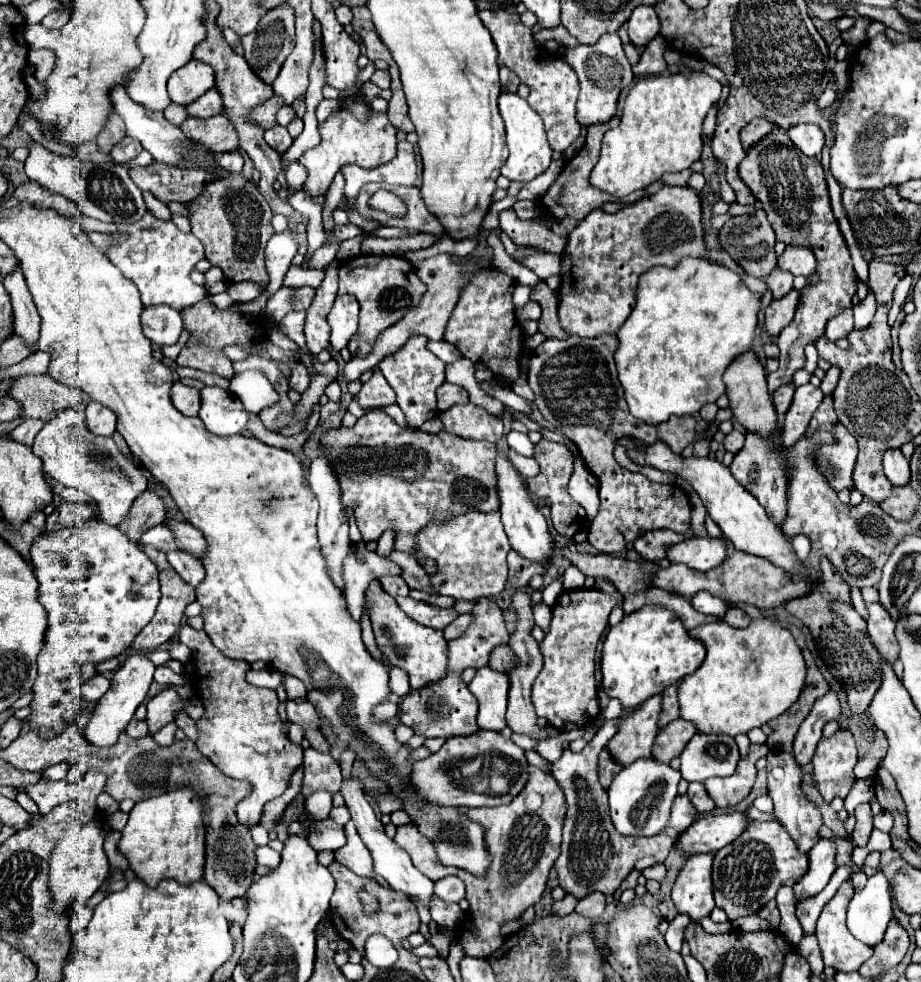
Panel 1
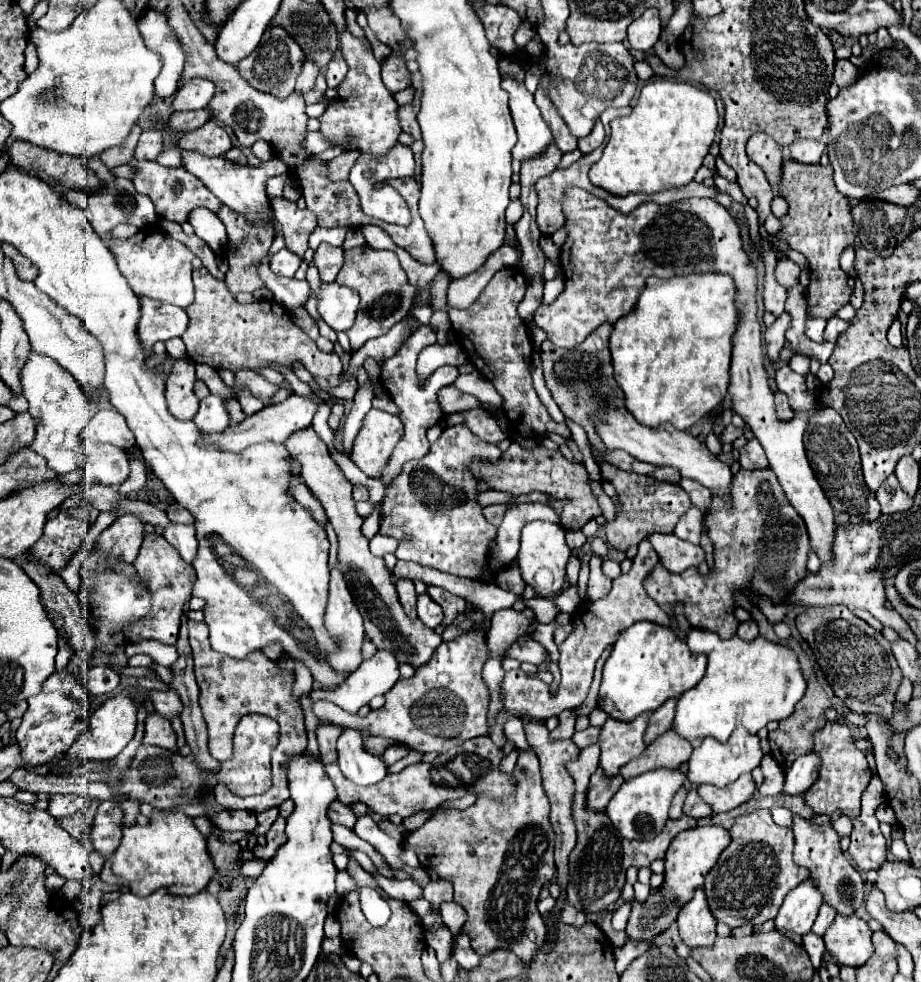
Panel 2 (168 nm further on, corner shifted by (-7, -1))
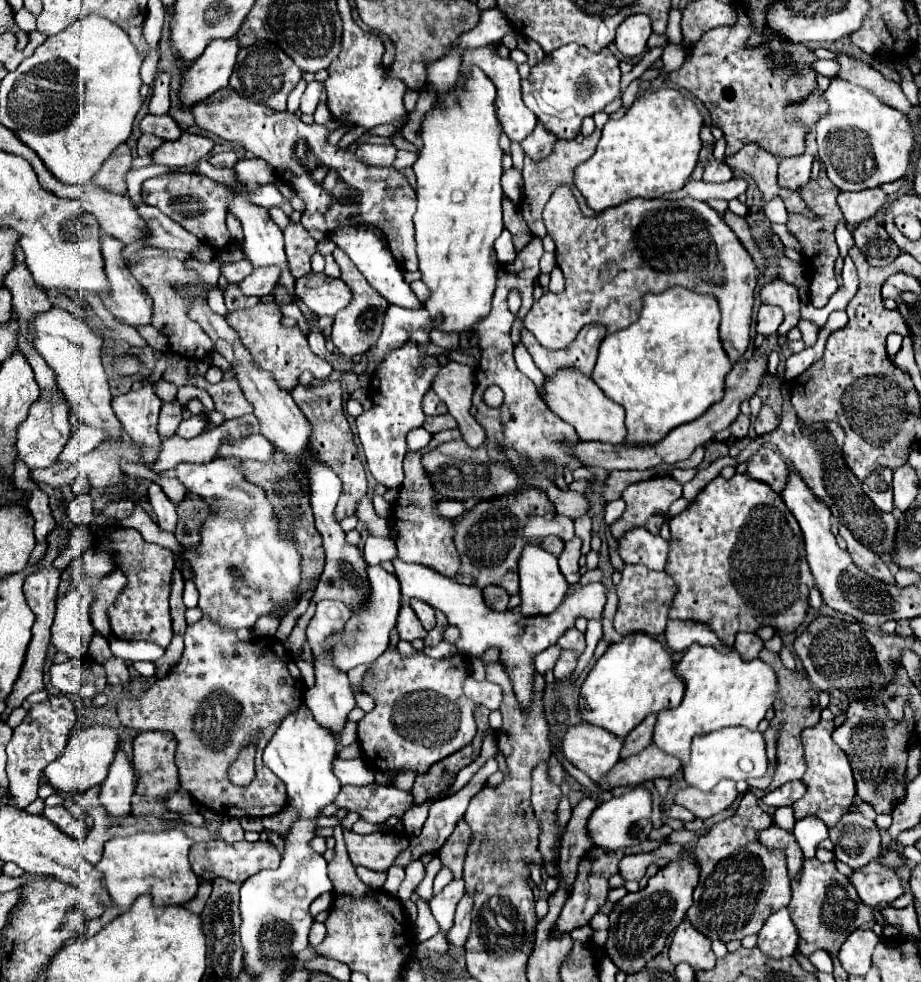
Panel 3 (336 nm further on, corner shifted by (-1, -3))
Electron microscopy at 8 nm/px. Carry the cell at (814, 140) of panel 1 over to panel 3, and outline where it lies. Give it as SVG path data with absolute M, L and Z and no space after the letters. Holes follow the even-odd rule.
M804 152L802 156L790 156L780 160L780 170L778 170L778 182L784 188L798 190L802 184L810 180L810 170L812 170L814 156Z

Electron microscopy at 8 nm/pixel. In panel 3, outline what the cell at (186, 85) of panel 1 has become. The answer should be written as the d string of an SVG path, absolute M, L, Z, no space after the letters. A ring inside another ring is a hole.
M164 74L158 76L156 84L154 84L154 96L148 104L148 112L154 115L163 115L168 112L170 102L168 102L168 88L164 86Z

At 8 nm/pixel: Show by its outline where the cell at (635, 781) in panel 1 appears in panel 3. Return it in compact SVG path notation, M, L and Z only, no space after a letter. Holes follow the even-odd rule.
M636 784L634 788L630 788L628 792L624 792L618 798L610 798L606 802L602 802L590 816L588 822L588 832L594 840L594 844L606 848L606 850L620 850L620 848L628 848L628 846L638 846L642 844L652 826L652 790L646 784Z

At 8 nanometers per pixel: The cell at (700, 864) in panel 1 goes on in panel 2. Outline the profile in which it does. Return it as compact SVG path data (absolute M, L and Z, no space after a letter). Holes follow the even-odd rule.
M698 888L694 898L680 910L680 938L690 948L708 948L716 940L716 918L708 910L704 890Z

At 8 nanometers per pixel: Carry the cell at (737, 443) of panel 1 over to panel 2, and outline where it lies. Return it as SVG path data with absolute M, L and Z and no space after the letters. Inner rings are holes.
M754 438L740 450L740 466L746 470L762 470L768 468L768 458L764 454L764 448Z

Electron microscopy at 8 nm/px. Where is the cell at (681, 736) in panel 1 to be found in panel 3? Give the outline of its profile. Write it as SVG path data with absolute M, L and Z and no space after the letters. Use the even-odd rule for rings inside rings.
M650 744L640 754L622 758L606 774L606 780L598 782L598 786L610 790L614 786L634 786L654 778L670 778L680 770L680 766L682 762L676 756L662 752L656 744Z

